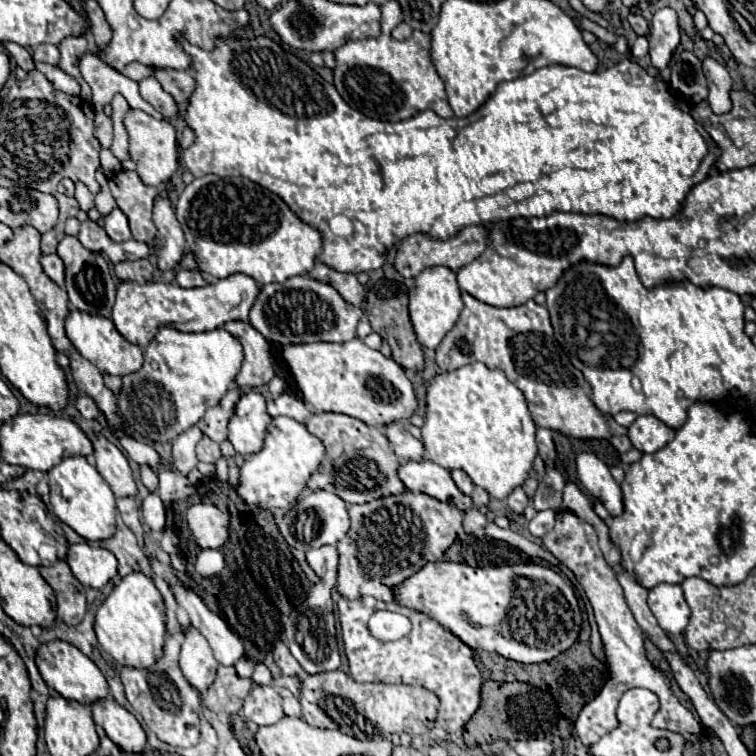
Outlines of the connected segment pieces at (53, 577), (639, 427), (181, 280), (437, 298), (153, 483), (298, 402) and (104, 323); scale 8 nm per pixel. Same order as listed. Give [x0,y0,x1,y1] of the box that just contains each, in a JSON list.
[[38,561,86,625],[628,415,676,453],[174,269,206,287],[408,265,464,349],[140,465,158,491],[268,393,312,423],[66,309,144,377]]

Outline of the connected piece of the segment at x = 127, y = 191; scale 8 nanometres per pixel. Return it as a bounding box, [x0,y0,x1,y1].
[110,171,160,241]

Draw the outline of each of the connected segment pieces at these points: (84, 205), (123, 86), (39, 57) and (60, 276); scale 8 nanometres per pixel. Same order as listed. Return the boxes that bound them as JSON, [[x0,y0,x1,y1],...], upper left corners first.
[[76,183,94,211],[80,53,162,119],[32,45,60,65],[40,255,64,287]]

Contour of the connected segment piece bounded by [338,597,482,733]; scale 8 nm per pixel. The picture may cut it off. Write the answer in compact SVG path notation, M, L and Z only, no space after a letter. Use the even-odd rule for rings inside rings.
M364 597L360 601L338 601L340 609L340 623L342 623L342 637L344 637L344 651L350 663L350 675L354 681L380 681L380 683L406 683L406 685L420 685L434 691L440 697L440 715L438 723L448 733L460 733L462 727L470 721L470 717L480 707L480 691L482 691L482 675L474 661L474 651L462 643L456 635L448 629L442 629L434 619L428 615L408 609L396 603L384 603L374 597ZM378 611L398 611L412 621L412 631L400 641L378 641L368 631L368 617Z

